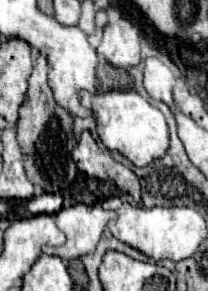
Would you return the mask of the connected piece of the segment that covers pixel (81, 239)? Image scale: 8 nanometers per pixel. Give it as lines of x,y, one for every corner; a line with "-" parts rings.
75,204
71,208
63,208
59,214
55,214
55,220
57,220
59,230
65,232
67,240
63,246
43,246
41,254
59,256
63,260
91,254
109,218
111,218
111,212
103,210
99,204
95,206

